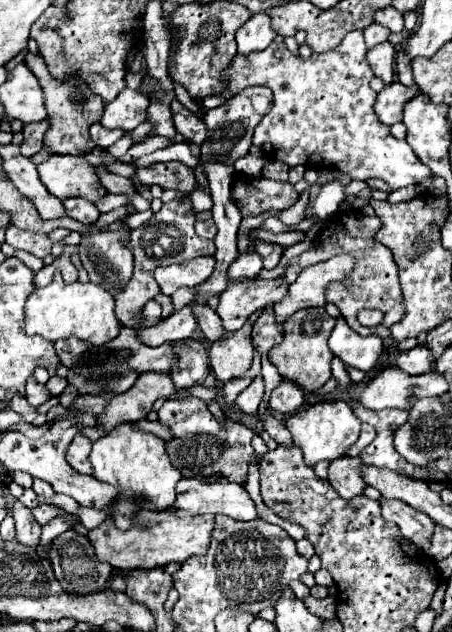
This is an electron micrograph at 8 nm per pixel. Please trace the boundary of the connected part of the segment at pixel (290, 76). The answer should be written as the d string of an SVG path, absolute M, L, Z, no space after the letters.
M349 32L339 48L327 54L311 54L311 58L301 58L293 54L283 42L273 42L263 52L255 52L251 60L243 60L235 56L235 64L231 64L231 88L223 96L207 96L203 100L205 108L215 108L215 102L227 102L237 92L245 90L249 84L261 84L271 88L273 92L273 108L271 112L255 126L253 144L259 146L267 158L281 160L287 166L303 164L307 168L319 170L339 170L347 172L353 180L371 180L379 178L391 186L391 190L399 190L403 186L419 184L433 176L431 168L421 164L411 146L405 140L397 140L389 134L389 128L379 122L373 104L377 92L371 90L369 82L375 78L369 62L367 62L367 46L363 40L363 32Z

